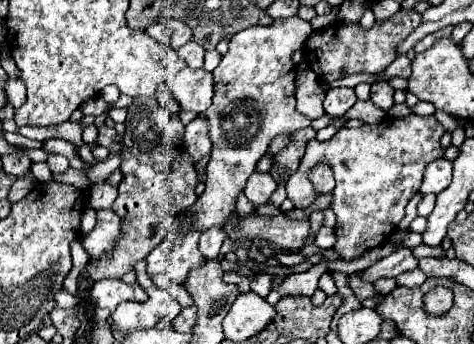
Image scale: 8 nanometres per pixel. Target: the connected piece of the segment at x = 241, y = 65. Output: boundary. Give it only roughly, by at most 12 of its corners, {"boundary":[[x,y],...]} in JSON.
{"boundary":[[310,22],[230,40],[212,72],[212,158],[190,208],[222,224],[272,138],[310,126],[292,64]]}

